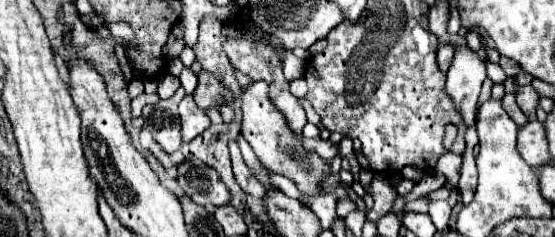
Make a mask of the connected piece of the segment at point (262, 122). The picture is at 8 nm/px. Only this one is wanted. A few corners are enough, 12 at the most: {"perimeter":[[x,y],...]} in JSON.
{"perimeter":[[268,86],[242,92],[240,134],[268,170],[306,194],[330,166],[306,152],[270,102]]}

